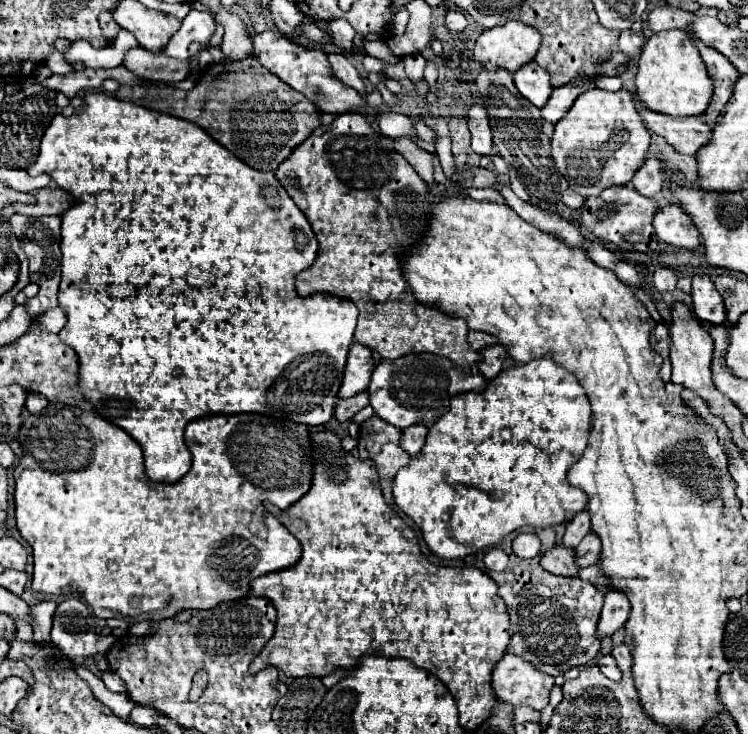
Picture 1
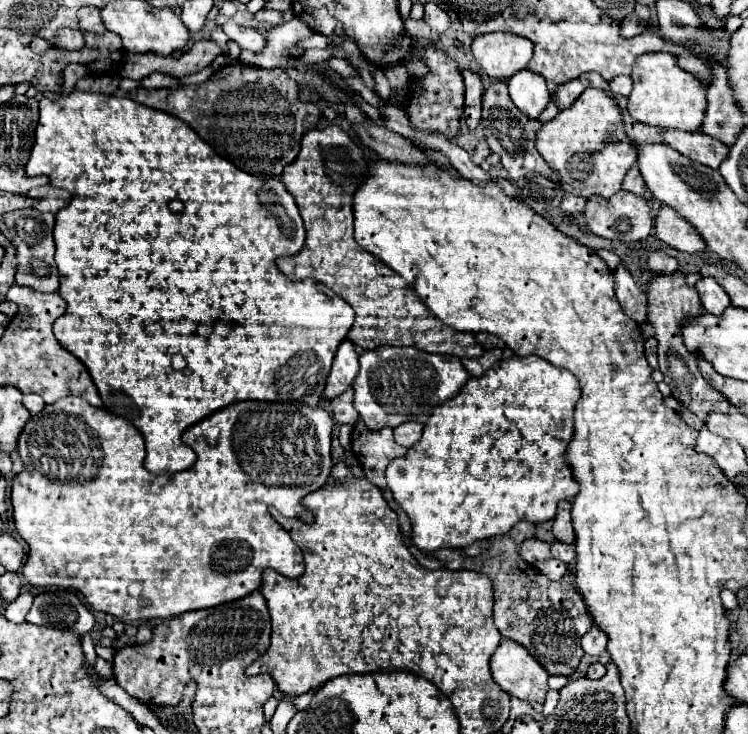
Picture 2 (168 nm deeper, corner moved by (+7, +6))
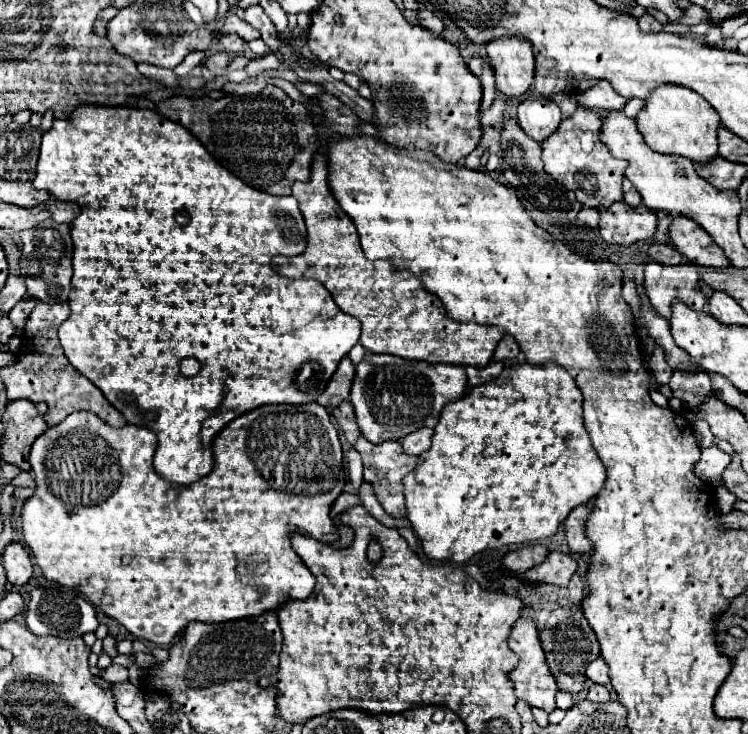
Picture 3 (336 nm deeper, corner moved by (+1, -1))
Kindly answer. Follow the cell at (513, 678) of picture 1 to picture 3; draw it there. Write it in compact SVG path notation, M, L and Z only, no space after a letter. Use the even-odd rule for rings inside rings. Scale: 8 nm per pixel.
M521 617L513 629L511 629L511 635L509 635L509 647L513 653L517 653L519 657L519 665L517 669L509 675L509 679L513 681L515 685L515 695L517 699L523 699L527 701L531 707L539 707L547 713L551 713L555 709L555 693L557 693L557 685L555 685L555 679L547 667L547 661L545 661L545 651L541 647L541 641L539 641L539 633L537 633L537 625L533 619L525 619Z

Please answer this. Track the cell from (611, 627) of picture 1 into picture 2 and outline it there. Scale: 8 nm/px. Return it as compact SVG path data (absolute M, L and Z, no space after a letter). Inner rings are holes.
M593 624L591 630L581 638L581 646L583 646L585 654L599 656L607 646L607 634L597 624Z

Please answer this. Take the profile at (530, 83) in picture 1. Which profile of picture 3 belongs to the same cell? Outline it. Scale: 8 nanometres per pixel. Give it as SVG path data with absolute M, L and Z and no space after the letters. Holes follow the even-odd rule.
M531 97L517 107L519 127L539 143L555 133L561 119L561 109L547 97Z

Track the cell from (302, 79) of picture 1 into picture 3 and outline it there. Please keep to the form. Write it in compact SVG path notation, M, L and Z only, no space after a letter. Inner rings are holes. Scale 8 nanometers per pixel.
M223 33L223 35L221 35L221 45L223 45L223 49L229 51L229 53L239 53L239 51L243 51L245 41L243 41L239 35L227 35L227 33Z

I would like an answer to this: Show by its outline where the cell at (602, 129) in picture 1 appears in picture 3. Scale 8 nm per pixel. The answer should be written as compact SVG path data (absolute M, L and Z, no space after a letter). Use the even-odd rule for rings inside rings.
M579 107L571 117L563 119L557 133L547 137L541 147L543 147L543 163L545 171L557 179L557 183L565 185L577 195L577 201L587 205L587 207L605 207L615 201L621 201L623 191L621 191L621 181L625 177L627 161L615 159L605 145L601 145L597 131L601 127L599 113L593 109L583 109Z

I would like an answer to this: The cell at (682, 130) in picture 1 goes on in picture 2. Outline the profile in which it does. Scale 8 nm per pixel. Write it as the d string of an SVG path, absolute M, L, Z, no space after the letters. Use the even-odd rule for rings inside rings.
M663 128L659 130L663 142L671 146L673 150L681 152L683 156L701 162L711 168L719 168L719 162L729 154L729 148L723 146L717 138L703 134L701 130L697 132L685 132L685 130L671 130Z

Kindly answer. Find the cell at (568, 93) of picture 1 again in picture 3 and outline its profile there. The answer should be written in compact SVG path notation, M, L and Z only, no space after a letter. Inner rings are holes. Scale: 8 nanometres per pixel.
M599 81L591 89L587 89L585 93L579 93L577 99L587 109L607 109L607 111L611 111L611 109L623 109L627 105L627 99L621 97L619 93L615 93L613 87L607 81Z

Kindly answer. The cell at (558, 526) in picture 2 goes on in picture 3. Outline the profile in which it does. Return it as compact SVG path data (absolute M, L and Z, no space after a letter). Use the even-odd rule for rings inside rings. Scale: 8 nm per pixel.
M581 505L573 509L565 521L565 537L573 553L591 553L593 551L591 541L585 537L585 521L589 513L591 513L589 505Z

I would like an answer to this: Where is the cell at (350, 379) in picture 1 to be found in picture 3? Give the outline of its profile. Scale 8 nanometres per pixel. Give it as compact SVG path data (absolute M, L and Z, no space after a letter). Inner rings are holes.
M345 357L345 361L341 361L337 371L333 373L327 389L317 397L317 403L321 403L325 409L331 411L341 401L347 401L349 399L349 389L351 389L353 375L355 375L355 367L349 361L349 357Z

